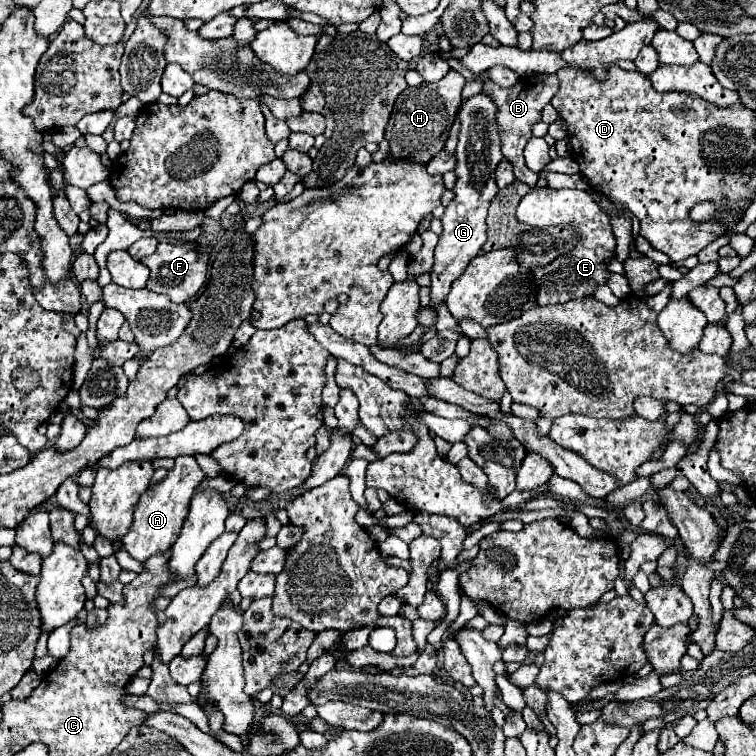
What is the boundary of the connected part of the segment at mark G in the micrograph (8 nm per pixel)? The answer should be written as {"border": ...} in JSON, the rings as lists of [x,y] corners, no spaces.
{"border":[[[479,92],[465,100],[457,112],[457,118],[461,122],[459,130],[459,144],[457,144],[457,164],[455,164],[455,198],[449,202],[445,216],[441,218],[443,222],[443,234],[439,236],[439,244],[435,248],[435,262],[431,268],[431,306],[423,306],[417,312],[417,322],[419,326],[425,326],[429,330],[435,330],[437,324],[437,308],[439,304],[445,302],[445,296],[451,290],[451,282],[461,276],[465,266],[479,254],[481,246],[487,240],[487,208],[489,202],[497,194],[497,184],[495,184],[495,170],[497,164],[503,160],[501,154],[501,138],[499,138],[499,124],[497,124],[497,106],[493,98],[485,92]]]}

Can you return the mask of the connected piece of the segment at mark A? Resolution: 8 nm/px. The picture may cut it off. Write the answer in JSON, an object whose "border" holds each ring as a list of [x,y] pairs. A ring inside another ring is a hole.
{"border":[[[181,456],[175,460],[173,470],[169,470],[167,478],[161,480],[157,486],[147,488],[147,492],[139,498],[139,504],[133,514],[133,526],[129,534],[123,538],[125,550],[139,562],[149,560],[155,554],[165,554],[173,542],[177,540],[177,534],[183,526],[183,520],[189,512],[191,496],[195,494],[195,486],[205,478],[203,470],[195,462],[193,456]]]}

